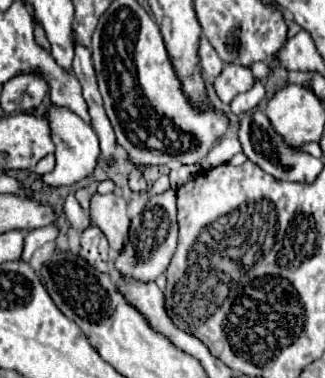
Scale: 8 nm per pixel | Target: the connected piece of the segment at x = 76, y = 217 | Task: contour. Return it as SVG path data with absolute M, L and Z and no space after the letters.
M68 195L68 197L66 197L64 213L66 213L68 223L72 225L72 229L76 229L78 233L80 233L80 231L84 231L84 229L88 229L88 227L92 225L90 215L80 207L80 203L76 201L76 197L74 197L74 195Z

